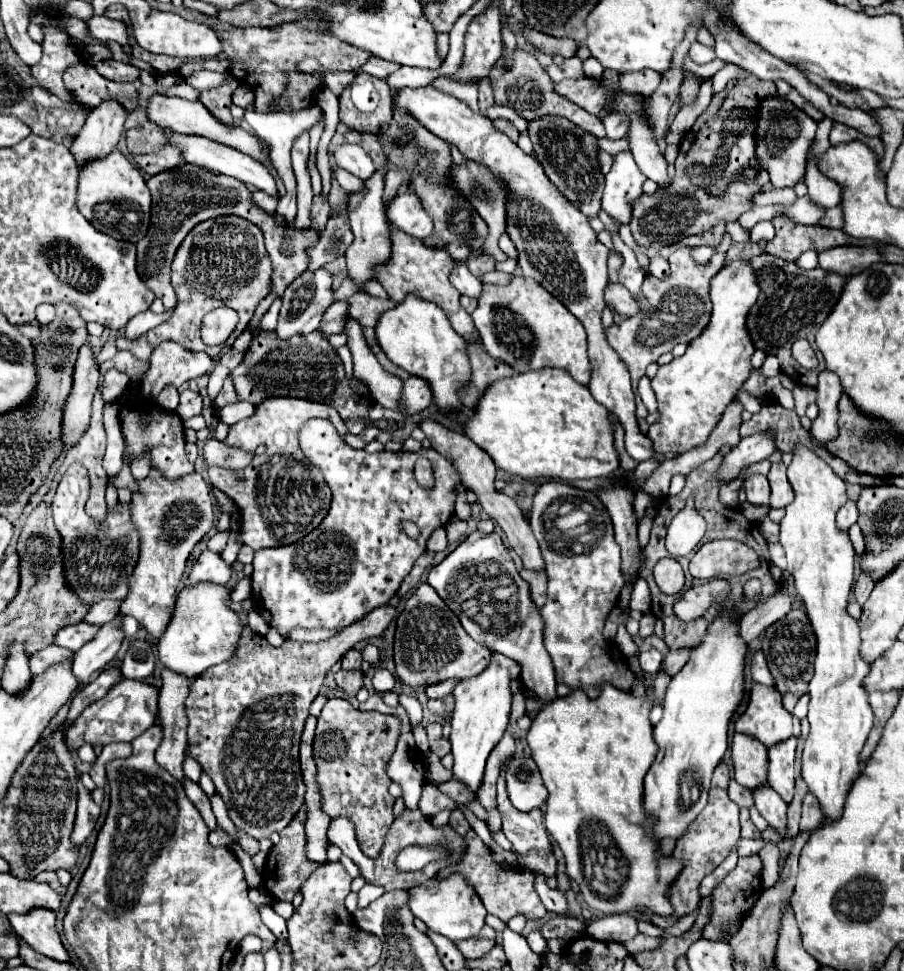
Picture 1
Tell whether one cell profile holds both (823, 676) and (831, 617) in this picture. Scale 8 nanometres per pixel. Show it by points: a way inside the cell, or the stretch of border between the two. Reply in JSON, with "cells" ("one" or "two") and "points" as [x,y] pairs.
{"cells":"one","points":[[838,653]]}

